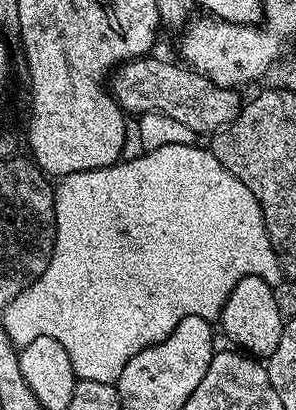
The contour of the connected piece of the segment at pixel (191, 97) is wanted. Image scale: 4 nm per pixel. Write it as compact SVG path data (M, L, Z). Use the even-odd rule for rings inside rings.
M147 55L136 57L133 61L124 61L113 70L108 81L108 93L110 89L111 95L118 100L119 110L130 115L163 113L168 115L168 119L176 119L176 123L184 123L184 127L195 135L202 132L213 135L225 125L234 122L244 104L243 98L238 98L238 89L220 87L203 73L197 73L193 67L173 65L170 61L161 61L154 56Z

